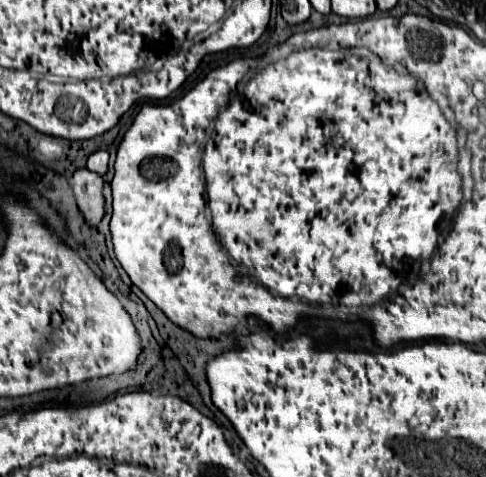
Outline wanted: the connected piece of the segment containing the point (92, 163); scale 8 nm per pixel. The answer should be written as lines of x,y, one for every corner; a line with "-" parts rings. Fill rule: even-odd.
100,149
100,151
94,151
90,157
88,157
88,165
86,165
90,171
98,173
98,175
104,175
106,169
108,169
108,151

